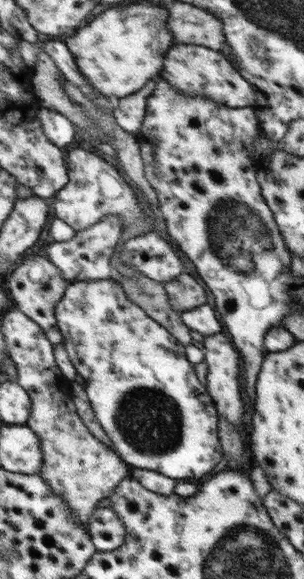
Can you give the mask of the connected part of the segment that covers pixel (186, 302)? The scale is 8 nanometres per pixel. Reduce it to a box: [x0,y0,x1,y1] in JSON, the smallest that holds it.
[166,272,208,313]

